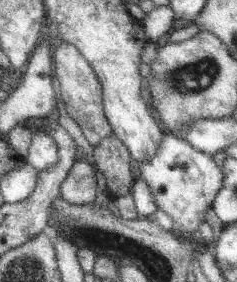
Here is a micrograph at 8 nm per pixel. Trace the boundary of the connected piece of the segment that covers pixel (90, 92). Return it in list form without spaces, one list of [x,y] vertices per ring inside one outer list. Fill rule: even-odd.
[[[58,40],[54,42],[53,59],[55,64],[54,75],[57,76],[59,90],[61,90],[61,98],[63,99],[63,104],[66,106],[65,110],[67,114],[79,124],[89,144],[93,147],[98,146],[105,136],[112,134],[112,130],[104,113],[103,88],[96,72],[91,68],[91,64],[85,56],[79,52],[79,49],[65,41]]]

